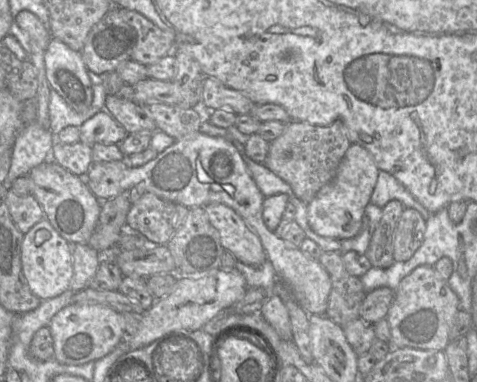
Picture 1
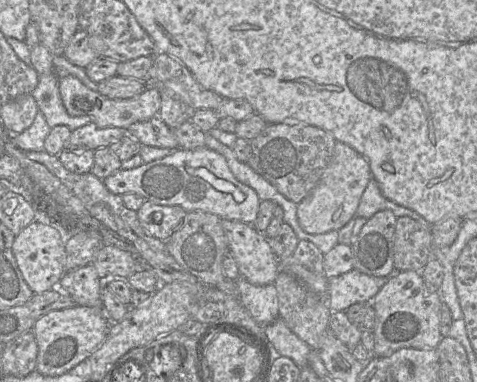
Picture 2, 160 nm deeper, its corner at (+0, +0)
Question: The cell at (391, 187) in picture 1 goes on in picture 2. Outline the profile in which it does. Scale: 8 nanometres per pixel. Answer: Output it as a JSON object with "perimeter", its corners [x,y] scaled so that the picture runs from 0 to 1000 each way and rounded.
{"perimeter":[[[778,463],[755,518],[744,563],[774,573],[797,550],[818,550],[832,571],[843,565],[862,568],[893,597],[899,597],[904,589],[904,584],[874,555],[807,518],[790,476]]]}

